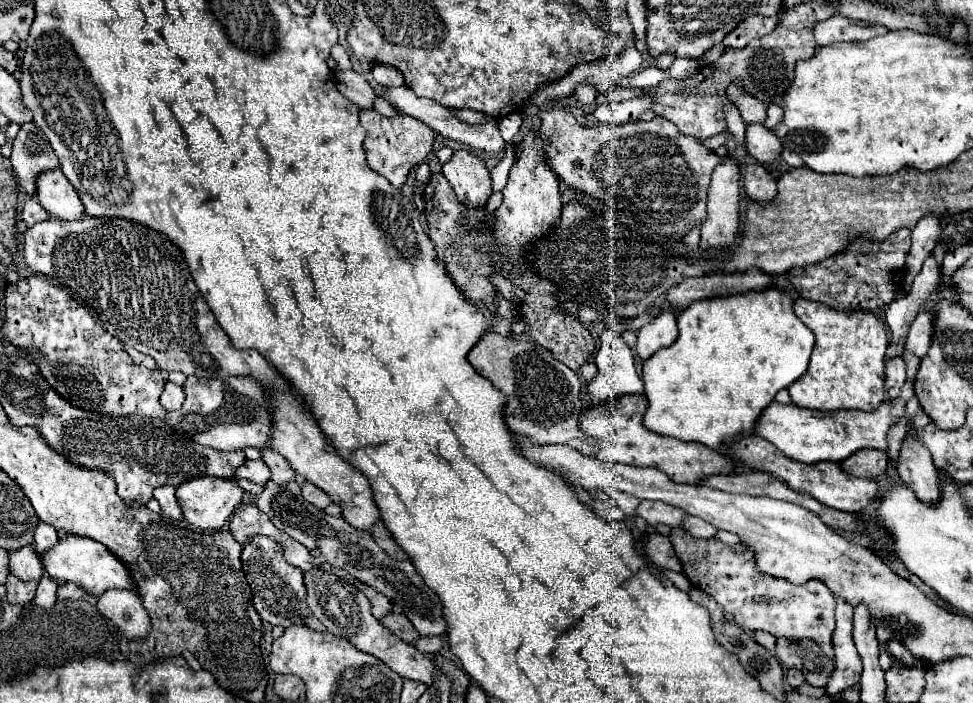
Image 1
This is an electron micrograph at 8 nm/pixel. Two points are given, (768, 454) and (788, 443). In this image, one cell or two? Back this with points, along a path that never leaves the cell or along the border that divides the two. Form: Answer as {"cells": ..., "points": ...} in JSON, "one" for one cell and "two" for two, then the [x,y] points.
{"cells":"two","points":[[754,432],[759,437],[770,441],[779,451],[782,451],[787,457],[795,459],[795,461],[806,464],[824,461]]}

